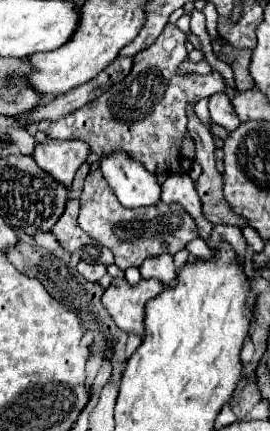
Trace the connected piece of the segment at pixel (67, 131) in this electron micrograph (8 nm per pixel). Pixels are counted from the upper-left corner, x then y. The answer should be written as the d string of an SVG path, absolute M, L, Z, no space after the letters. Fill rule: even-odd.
M169 23L153 45L133 57L133 69L121 83L115 83L93 103L87 103L57 121L41 119L27 125L29 133L35 135L37 131L43 131L49 139L59 141L81 139L89 143L91 151L97 155L123 151L155 175L187 173L195 159L195 143L187 131L187 107L211 93L223 91L225 83L215 71L207 75L177 73L179 63L187 59L185 41L187 35Z

